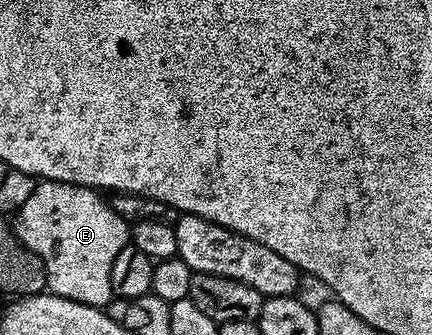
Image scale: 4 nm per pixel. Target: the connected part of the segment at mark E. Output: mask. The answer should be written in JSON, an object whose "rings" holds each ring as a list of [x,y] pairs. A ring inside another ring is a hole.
{"rings":[[[43,180],[35,183],[32,198],[16,213],[18,236],[46,263],[49,291],[93,308],[102,308],[114,296],[112,262],[131,239],[131,225],[98,196],[93,188]]]}

